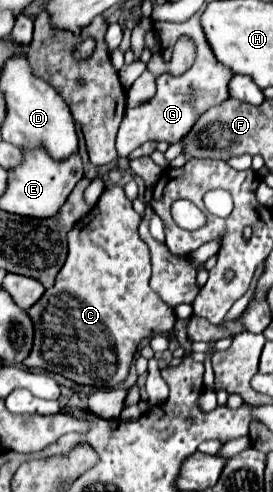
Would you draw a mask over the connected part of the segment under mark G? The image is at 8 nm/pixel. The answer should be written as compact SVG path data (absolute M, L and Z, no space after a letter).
M191 16L185 24L153 24L159 40L161 40L161 52L165 62L171 58L173 50L173 40L179 40L181 36L187 36L197 50L193 66L183 74L183 76L171 76L163 74L157 78L157 92L151 100L139 104L137 108L127 108L125 116L117 132L117 154L125 158L131 150L141 146L143 142L155 140L155 142L169 142L175 144L179 142L195 124L195 120L211 106L217 106L229 98L227 94L227 84L231 80L231 70L219 64L203 36L203 30L199 26L199 16Z

